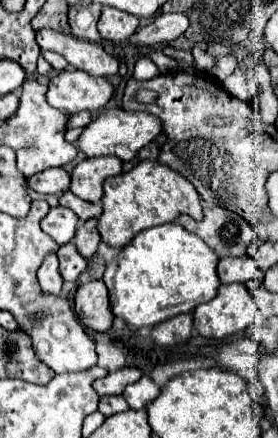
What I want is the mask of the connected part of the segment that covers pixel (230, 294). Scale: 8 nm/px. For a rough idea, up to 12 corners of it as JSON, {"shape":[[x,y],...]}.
{"shape":[[243,283],[221,285],[193,311],[213,339],[245,331],[257,307]]}

